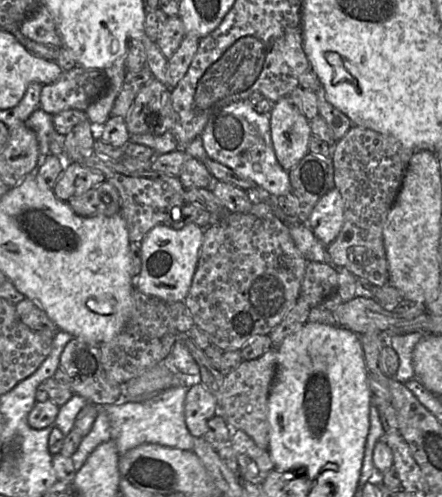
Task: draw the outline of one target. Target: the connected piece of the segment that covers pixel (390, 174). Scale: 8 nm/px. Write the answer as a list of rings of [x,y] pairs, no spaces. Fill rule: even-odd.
[[[352,125],[344,137],[333,146],[334,183],[344,202],[344,224],[336,239],[327,246],[327,254],[333,265],[350,271],[361,286],[381,287],[389,284],[383,226],[401,188],[407,165],[414,152],[390,135],[357,125]]]

